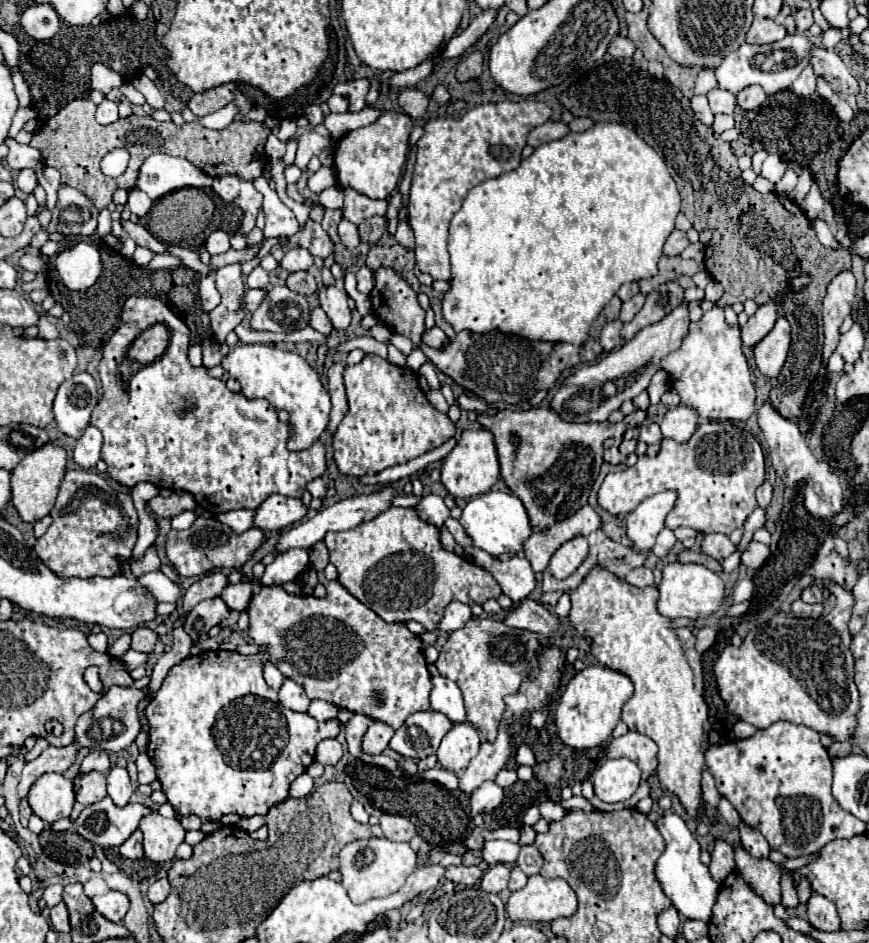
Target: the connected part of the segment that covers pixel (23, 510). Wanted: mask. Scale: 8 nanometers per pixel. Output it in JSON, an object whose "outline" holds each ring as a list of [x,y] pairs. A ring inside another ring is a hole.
{"outline":[[[46,444],[26,454],[26,458],[12,470],[12,504],[24,522],[38,522],[40,518],[50,514],[56,502],[64,470],[66,470],[66,452],[64,448],[52,444]]]}

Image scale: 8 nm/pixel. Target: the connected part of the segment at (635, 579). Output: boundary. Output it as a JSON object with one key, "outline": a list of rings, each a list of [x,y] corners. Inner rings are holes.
{"outline":[[[640,566],[640,568],[634,568],[628,572],[628,576],[624,578],[626,582],[634,584],[634,586],[654,586],[654,574],[648,566]]]}

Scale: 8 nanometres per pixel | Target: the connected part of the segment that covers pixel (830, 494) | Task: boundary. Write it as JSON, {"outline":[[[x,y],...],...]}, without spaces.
{"outline":[[[764,402],[758,408],[756,416],[758,416],[758,426],[760,426],[760,430],[766,436],[766,442],[770,446],[772,466],[776,468],[776,474],[780,476],[786,486],[785,493],[791,493],[802,476],[802,480],[806,482],[806,488],[804,488],[806,512],[816,516],[816,518],[822,518],[822,520],[830,520],[832,516],[836,516],[844,508],[844,500],[842,500],[842,486],[840,486],[838,478],[834,476],[834,472],[830,470],[830,466],[826,462],[820,462],[814,458],[814,454],[806,446],[804,436],[798,430],[798,426],[792,420],[778,414],[778,410],[770,402]]]}

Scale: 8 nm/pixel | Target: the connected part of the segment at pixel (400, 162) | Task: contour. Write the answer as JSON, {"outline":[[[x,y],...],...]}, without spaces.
{"outline":[[[382,112],[380,118],[364,128],[348,132],[344,138],[336,142],[334,166],[336,178],[342,188],[352,186],[368,198],[388,198],[392,190],[398,186],[402,178],[402,168],[406,164],[408,154],[408,136],[414,124],[412,118],[402,112]]]}

